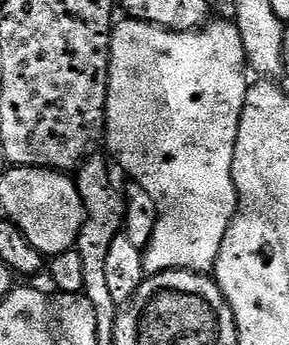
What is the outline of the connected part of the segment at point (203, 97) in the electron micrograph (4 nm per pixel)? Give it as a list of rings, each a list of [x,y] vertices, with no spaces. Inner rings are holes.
[[[214,20],[205,28],[186,34],[163,30],[149,22],[120,22],[110,35],[110,83],[104,142],[118,157],[119,168],[156,200],[156,229],[143,251],[146,273],[190,270],[210,274],[238,207],[232,160],[248,89],[248,67],[240,32],[230,20]]]

